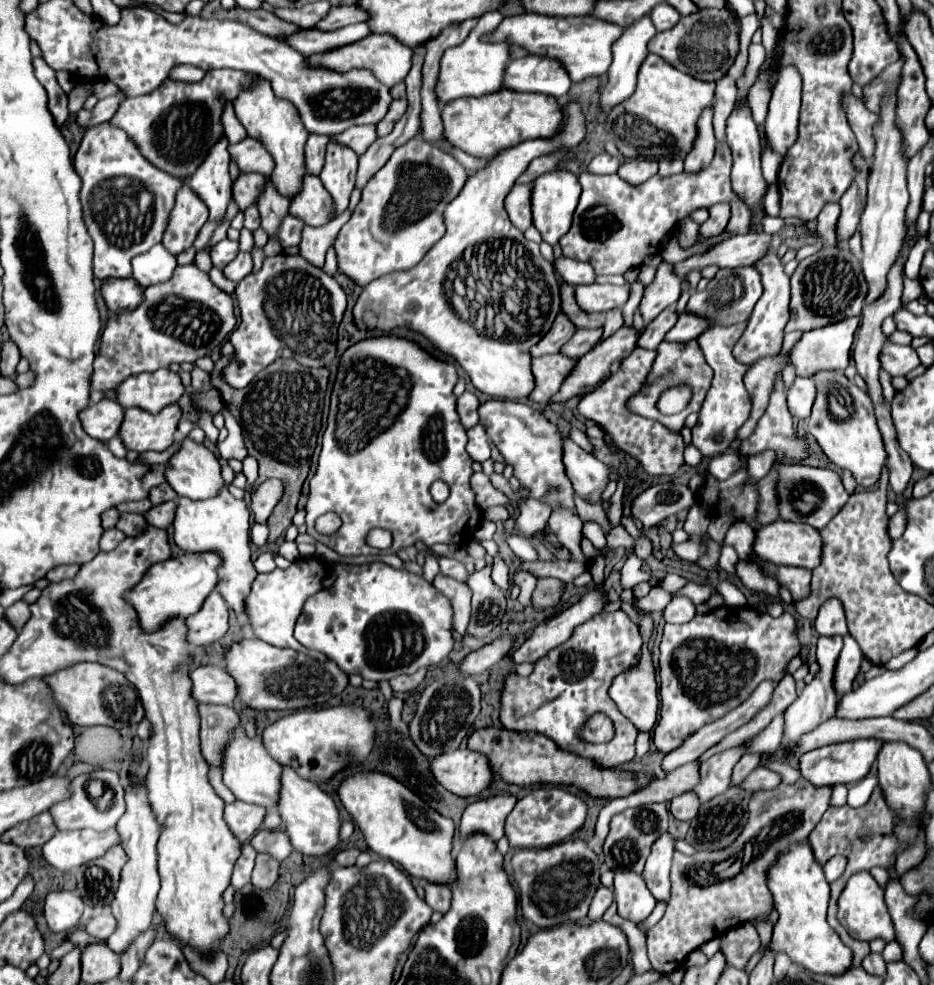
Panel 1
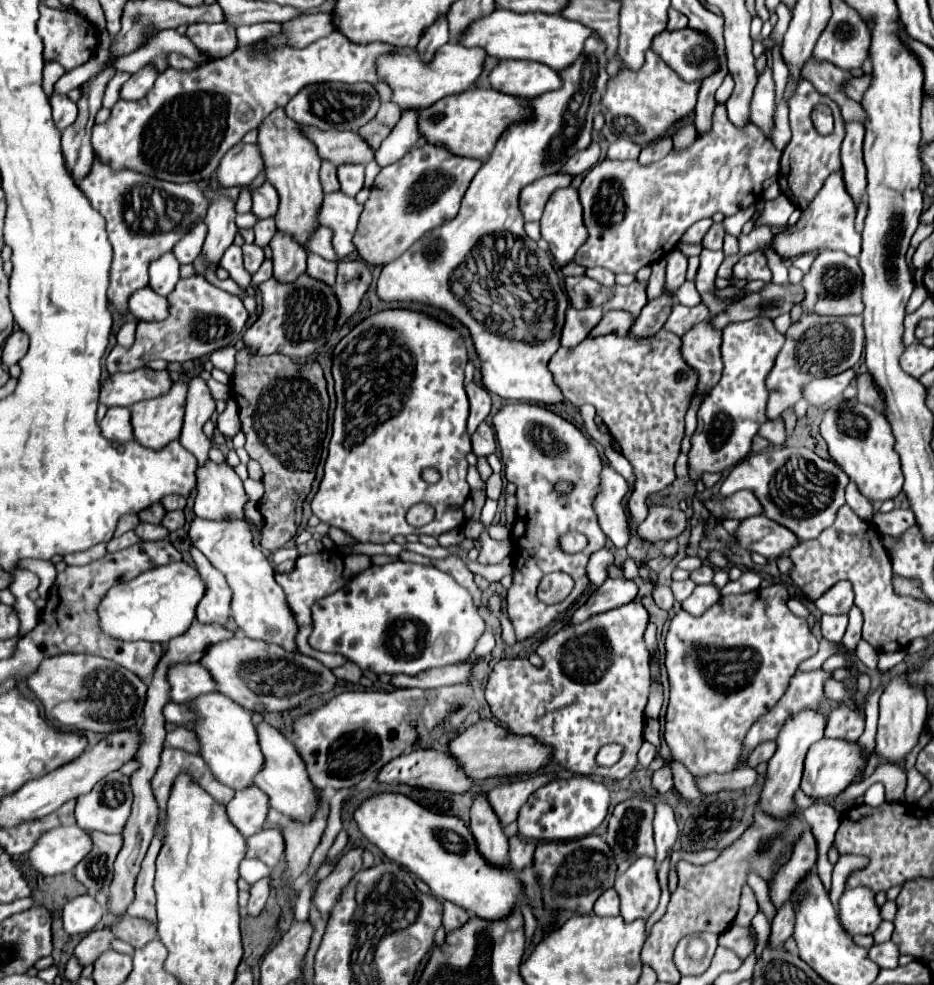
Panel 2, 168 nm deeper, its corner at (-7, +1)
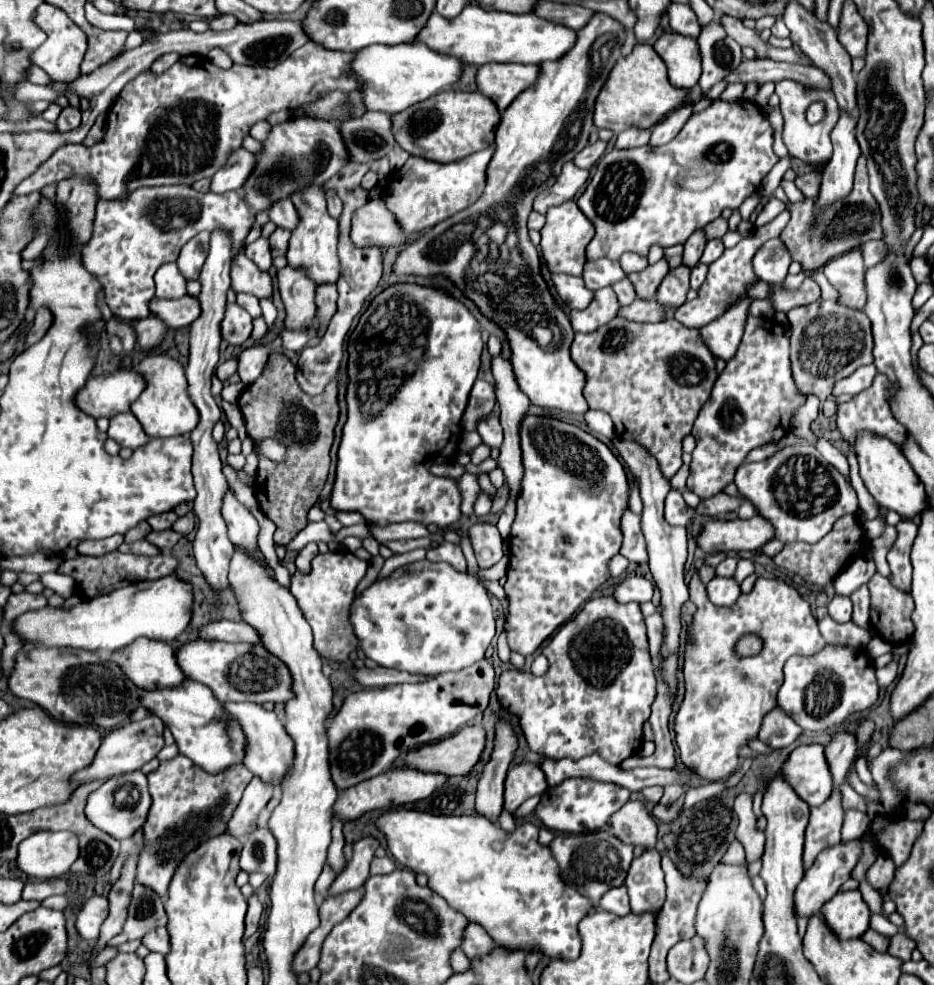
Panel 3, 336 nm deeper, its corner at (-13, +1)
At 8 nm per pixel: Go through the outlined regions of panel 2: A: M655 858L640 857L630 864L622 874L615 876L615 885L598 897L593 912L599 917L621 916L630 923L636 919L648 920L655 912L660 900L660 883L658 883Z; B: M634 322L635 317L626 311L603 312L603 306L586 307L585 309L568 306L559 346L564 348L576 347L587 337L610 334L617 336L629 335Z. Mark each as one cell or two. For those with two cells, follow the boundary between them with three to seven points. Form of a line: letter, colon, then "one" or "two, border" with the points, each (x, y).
A: two, border (614, 888), (618, 896), (620, 915)
B: two, border (605, 312), (596, 324), (587, 336)

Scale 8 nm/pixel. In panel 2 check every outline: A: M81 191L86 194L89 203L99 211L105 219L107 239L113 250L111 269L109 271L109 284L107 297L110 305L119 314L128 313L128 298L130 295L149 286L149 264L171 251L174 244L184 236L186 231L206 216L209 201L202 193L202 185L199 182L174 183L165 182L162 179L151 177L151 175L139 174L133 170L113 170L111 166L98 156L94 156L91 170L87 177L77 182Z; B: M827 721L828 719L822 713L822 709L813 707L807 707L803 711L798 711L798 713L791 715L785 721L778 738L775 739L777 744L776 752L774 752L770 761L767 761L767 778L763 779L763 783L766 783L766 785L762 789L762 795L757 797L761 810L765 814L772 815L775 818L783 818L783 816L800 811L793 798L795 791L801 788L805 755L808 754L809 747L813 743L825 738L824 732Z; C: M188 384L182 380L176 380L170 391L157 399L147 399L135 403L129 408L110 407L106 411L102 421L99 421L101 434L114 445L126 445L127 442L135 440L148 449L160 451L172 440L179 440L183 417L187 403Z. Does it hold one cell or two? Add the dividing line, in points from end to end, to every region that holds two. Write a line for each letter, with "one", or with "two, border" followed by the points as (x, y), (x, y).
A: one
B: one
C: two, border (129, 407), (130, 423), (133, 439)

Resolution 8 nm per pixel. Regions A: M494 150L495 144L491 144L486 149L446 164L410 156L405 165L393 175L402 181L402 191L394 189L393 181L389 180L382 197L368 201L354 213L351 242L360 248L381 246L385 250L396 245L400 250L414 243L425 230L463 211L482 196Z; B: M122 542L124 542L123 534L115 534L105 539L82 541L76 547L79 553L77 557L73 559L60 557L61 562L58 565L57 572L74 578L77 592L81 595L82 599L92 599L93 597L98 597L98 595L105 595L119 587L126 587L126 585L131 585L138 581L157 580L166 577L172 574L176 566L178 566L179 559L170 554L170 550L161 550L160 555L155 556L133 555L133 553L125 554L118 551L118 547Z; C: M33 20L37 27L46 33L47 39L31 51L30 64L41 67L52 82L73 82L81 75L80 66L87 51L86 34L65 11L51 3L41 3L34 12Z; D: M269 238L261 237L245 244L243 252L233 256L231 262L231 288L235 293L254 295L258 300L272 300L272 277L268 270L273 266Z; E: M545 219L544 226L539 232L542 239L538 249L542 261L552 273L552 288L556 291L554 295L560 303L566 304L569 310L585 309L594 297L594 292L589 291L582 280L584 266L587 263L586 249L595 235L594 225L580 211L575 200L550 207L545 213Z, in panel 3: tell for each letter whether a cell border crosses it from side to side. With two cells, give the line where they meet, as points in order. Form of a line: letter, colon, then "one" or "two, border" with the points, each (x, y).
A: two, border (382, 196), (385, 206), (405, 232), (422, 232)
B: two, border (117, 550), (114, 549), (108, 553), (97, 555), (79, 554)
C: one
D: two, border (242, 252), (259, 268), (267, 271)
E: two, border (552, 274), (563, 272), (581, 278)

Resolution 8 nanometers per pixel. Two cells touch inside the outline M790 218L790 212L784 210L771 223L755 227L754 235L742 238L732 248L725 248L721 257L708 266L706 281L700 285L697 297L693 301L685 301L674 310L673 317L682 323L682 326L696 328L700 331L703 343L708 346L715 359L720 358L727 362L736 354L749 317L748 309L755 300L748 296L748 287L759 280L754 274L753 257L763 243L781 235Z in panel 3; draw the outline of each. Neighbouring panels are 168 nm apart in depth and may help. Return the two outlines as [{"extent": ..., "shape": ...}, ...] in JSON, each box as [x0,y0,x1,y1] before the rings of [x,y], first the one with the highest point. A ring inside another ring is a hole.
[{"extent":[673,210,790,330],"shape":[[[784,210],[771,223],[762,227],[755,227],[754,235],[750,235],[750,237],[745,239],[742,238],[732,248],[725,248],[721,257],[708,266],[706,281],[700,285],[697,297],[693,301],[685,301],[678,309],[675,309],[673,312],[674,319],[682,323],[682,326],[699,330],[704,325],[714,321],[714,319],[719,319],[727,309],[734,306],[739,300],[749,297],[748,287],[759,280],[757,275],[754,274],[754,255],[762,247],[763,243],[766,243],[769,239],[778,238],[781,235],[790,218],[790,212]]]},{"extent":[700,297,755,362],"shape":[[[745,297],[727,309],[719,319],[700,328],[703,343],[708,346],[712,356],[727,362],[738,350],[749,317],[750,304],[755,299]]]}]

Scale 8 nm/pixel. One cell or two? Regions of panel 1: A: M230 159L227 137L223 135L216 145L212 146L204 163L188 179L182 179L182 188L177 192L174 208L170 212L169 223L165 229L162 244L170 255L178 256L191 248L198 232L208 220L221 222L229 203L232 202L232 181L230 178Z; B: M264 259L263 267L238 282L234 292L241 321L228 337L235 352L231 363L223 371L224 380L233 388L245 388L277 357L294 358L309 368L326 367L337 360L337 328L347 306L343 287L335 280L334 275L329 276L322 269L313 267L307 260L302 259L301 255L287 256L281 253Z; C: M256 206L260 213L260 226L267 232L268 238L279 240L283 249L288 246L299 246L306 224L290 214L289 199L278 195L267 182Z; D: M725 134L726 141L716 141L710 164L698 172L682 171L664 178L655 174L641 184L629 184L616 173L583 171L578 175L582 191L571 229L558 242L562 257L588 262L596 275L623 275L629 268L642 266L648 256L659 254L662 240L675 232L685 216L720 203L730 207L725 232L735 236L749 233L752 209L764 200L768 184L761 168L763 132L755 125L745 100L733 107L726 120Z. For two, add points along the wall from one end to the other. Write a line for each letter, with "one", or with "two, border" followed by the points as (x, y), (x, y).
A: two, border (188, 179), (187, 186), (206, 207), (208, 219)
B: one
C: two, border (289, 212), (282, 219), (278, 227), (277, 235), (279, 239)
D: two, border (726, 141), (725, 143), (731, 153), (731, 170), (729, 175), (731, 187), (751, 209)

